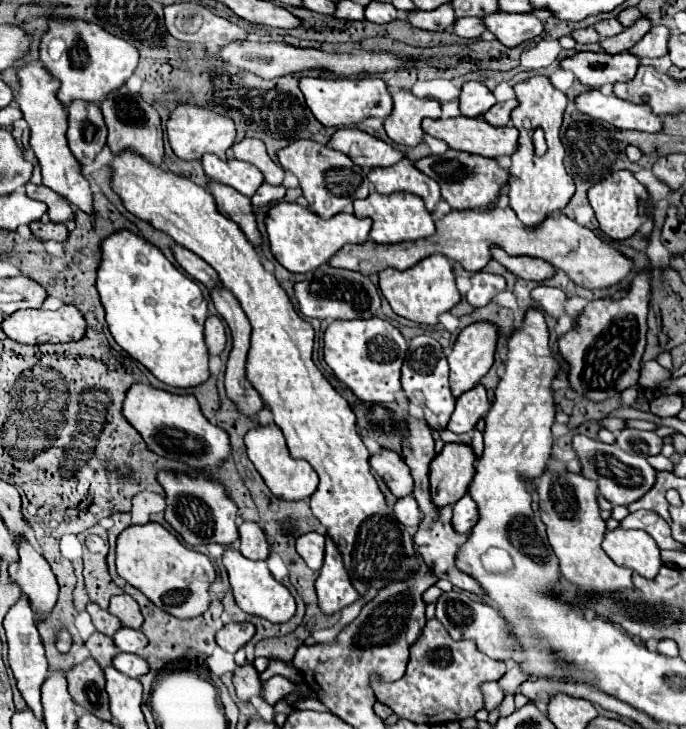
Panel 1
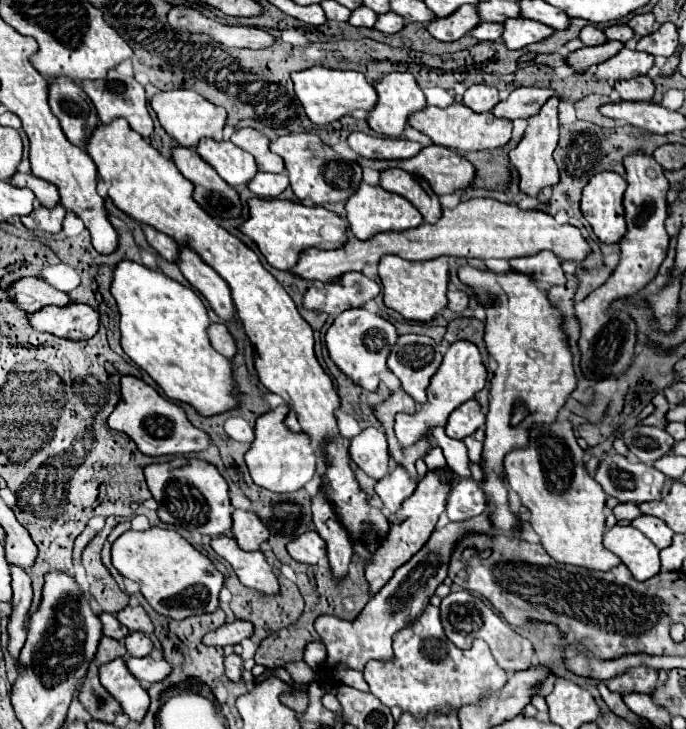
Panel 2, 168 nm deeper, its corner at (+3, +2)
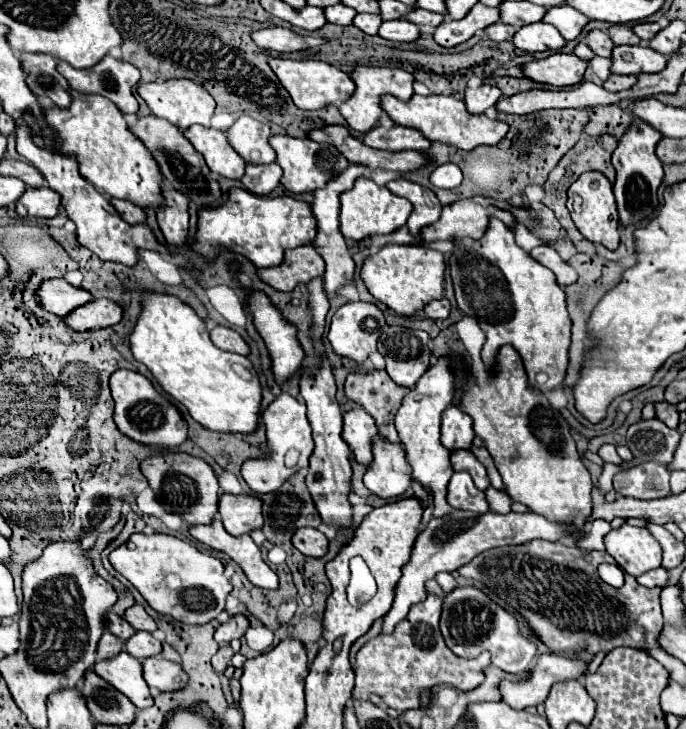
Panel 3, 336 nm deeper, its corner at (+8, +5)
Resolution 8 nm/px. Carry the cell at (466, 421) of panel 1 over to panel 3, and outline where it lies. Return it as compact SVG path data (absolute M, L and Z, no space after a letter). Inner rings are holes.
M448 407L442 413L442 445L452 453L458 449L472 449L472 441L472 419L460 407Z

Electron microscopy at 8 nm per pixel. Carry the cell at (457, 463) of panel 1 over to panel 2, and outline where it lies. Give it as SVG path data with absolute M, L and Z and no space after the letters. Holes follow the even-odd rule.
M441 468L441 470L429 470L417 484L415 492L405 500L403 508L397 514L389 516L389 534L383 540L383 544L379 546L377 554L373 556L371 564L365 568L365 576L369 580L371 592L379 592L387 580L393 576L393 572L405 564L407 560L411 560L411 556L429 540L439 514L445 510L445 500L453 488L453 470L451 468Z

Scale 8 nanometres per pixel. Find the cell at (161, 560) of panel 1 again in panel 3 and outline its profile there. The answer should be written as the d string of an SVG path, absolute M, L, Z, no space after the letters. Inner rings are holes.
M134 533L110 553L110 563L140 591L154 611L188 625L206 625L216 619L224 611L226 595L232 591L220 559L200 553L194 545L172 535Z

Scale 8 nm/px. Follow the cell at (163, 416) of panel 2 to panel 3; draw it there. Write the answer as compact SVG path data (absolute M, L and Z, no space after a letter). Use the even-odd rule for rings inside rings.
M118 369L110 375L110 389L116 403L114 421L124 435L142 445L160 445L160 447L178 447L180 443L186 441L188 425L182 419L180 411L162 393L158 393L152 381L146 379L142 373Z

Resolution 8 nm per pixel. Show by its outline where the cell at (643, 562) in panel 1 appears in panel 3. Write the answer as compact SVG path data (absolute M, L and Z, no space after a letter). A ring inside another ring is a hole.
M624 523L620 529L612 529L604 537L604 543L606 551L616 559L616 563L634 577L660 567L662 549L648 529Z

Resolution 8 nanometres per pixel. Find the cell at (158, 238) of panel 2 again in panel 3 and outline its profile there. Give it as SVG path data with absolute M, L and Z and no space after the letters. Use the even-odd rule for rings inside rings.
M110 199L110 203L118 209L118 213L128 221L128 223L144 223L146 221L146 215L140 207L134 207L132 203L126 203L126 201L120 201L120 199Z

